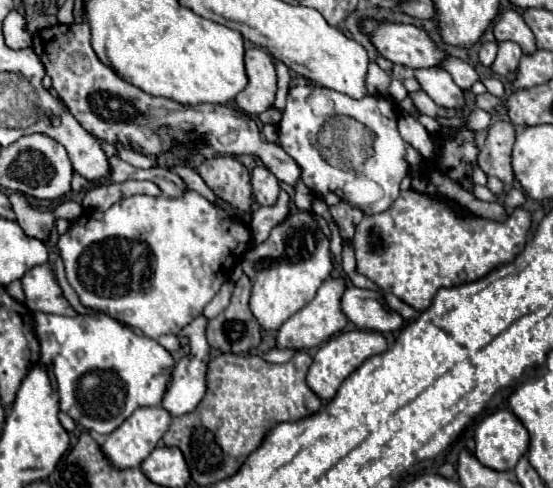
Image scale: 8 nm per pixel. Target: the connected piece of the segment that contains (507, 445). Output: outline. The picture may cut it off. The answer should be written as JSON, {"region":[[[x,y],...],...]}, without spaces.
{"region":[[[509,410],[487,414],[475,430],[475,456],[491,470],[513,470],[529,448],[529,434]]]}

